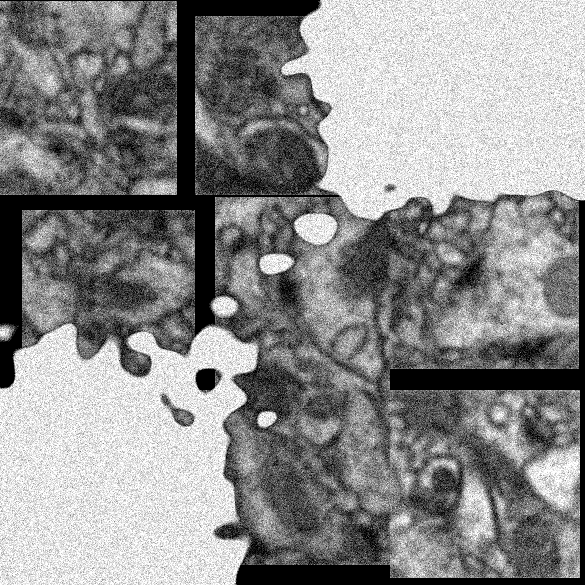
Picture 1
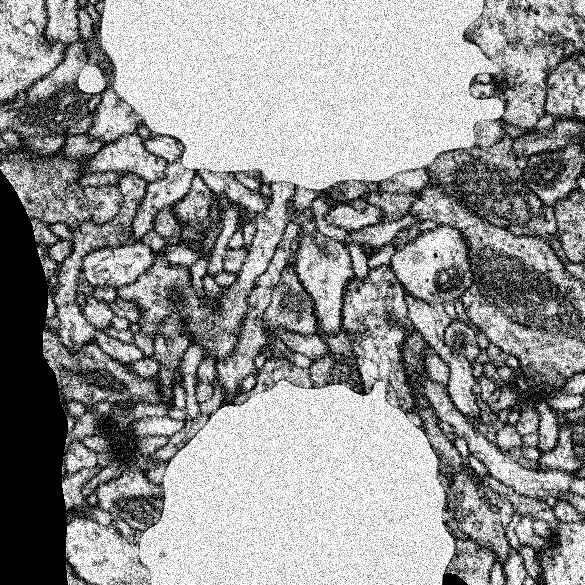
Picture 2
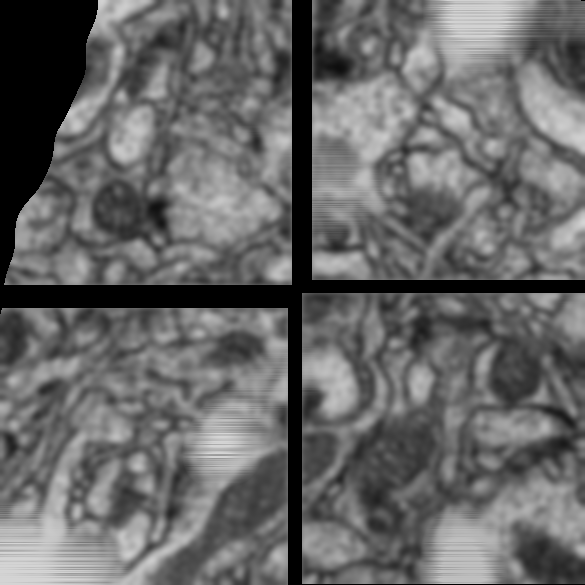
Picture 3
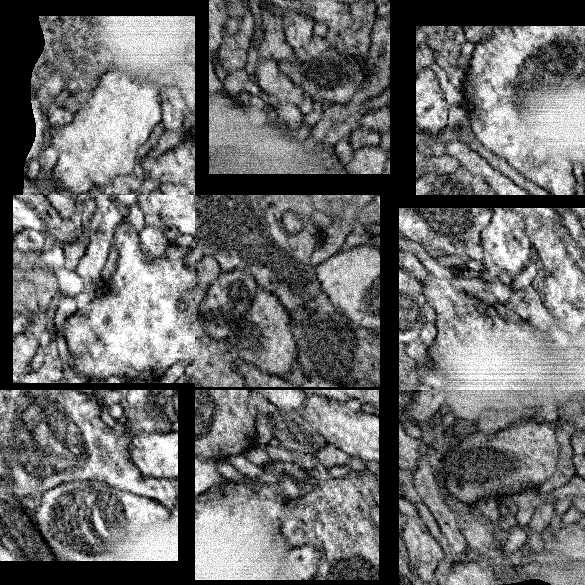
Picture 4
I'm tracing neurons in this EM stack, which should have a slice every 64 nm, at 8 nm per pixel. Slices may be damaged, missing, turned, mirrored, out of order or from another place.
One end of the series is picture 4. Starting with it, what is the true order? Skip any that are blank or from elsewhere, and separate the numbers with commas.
4, 1, 3, 2

